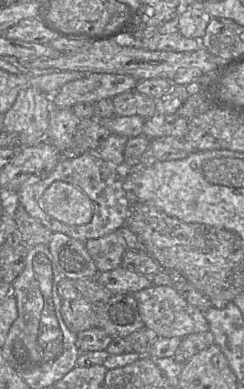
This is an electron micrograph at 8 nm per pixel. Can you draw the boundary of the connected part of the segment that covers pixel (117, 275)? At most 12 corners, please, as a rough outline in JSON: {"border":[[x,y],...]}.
{"border":[[122,266],[95,279],[113,295],[136,293],[150,277]]}

